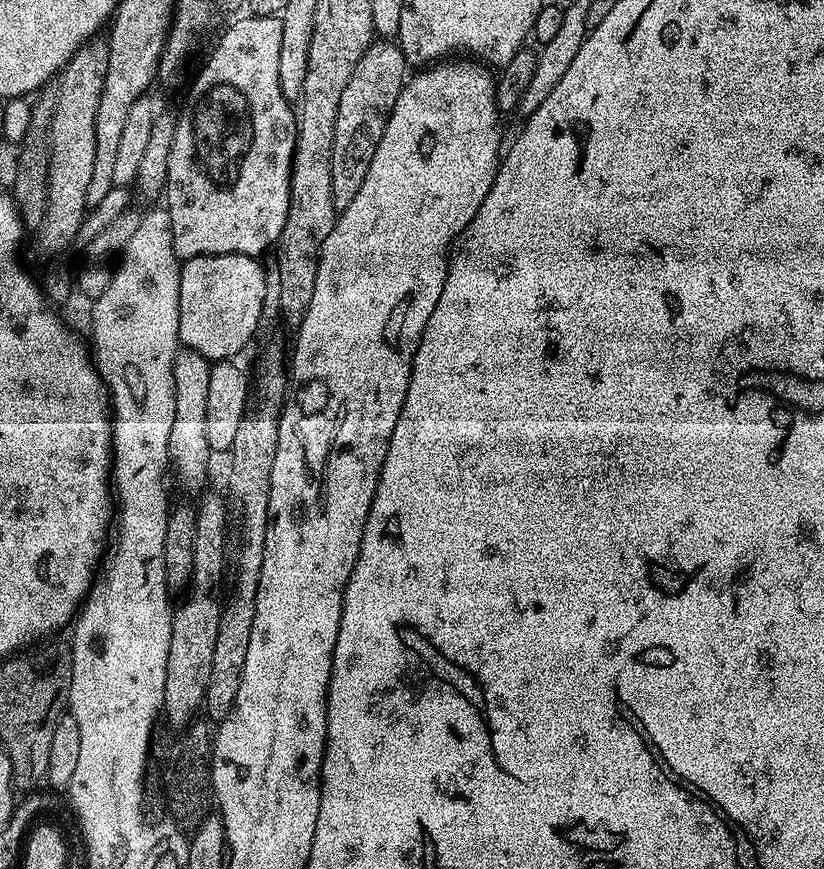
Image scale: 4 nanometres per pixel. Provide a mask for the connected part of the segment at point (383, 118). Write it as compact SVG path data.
M374 40L366 53L358 60L358 65L354 66L354 73L351 74L345 90L342 90L341 101L338 104L338 116L335 119L334 154L331 162L331 185L334 192L336 179L333 176L336 174L336 168L340 168L340 184L352 184L352 188L357 188L357 190L362 186L362 179L365 178L366 171L370 168L370 160L385 132L386 122L393 112L394 102L398 100L398 94L404 87L407 76L407 60L402 54L399 43L392 40Z

